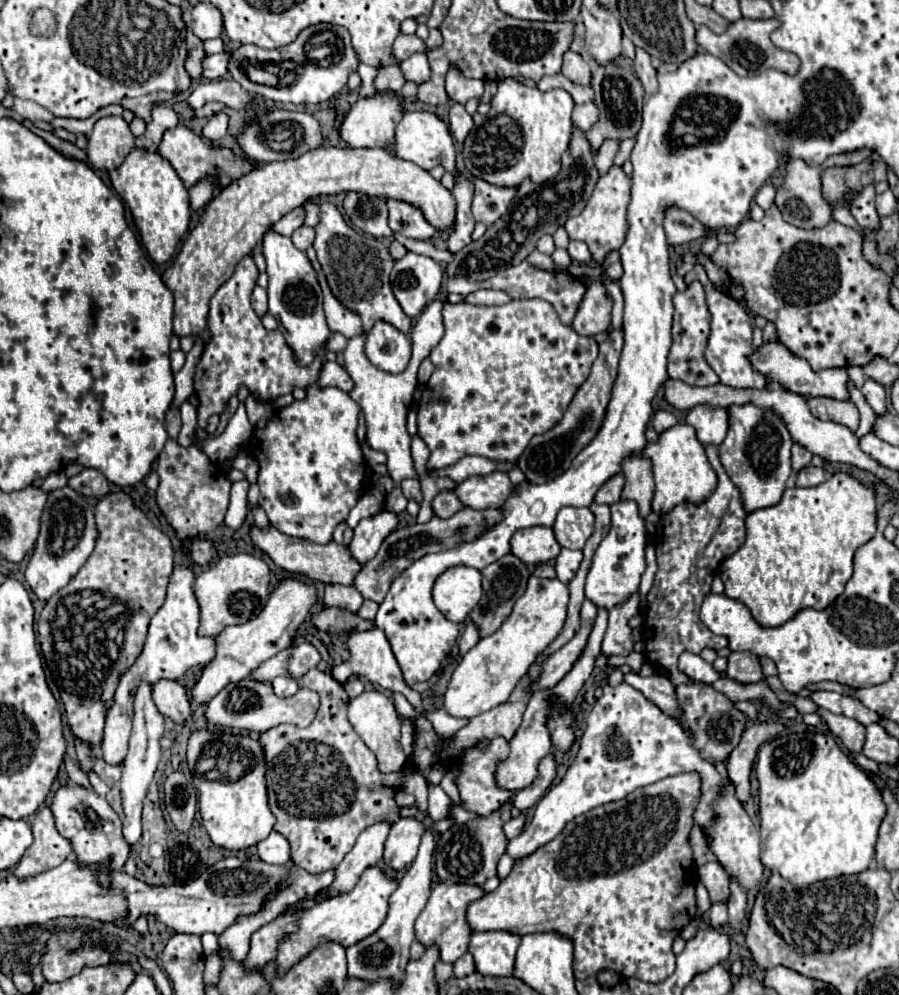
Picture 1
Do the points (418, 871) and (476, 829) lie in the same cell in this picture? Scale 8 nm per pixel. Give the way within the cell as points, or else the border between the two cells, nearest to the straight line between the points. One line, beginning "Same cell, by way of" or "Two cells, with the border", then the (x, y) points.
Two cells, with the border (434, 877), (434, 853), (437, 847), (437, 838), (439, 838), (440, 833), (445, 833), (455, 824)

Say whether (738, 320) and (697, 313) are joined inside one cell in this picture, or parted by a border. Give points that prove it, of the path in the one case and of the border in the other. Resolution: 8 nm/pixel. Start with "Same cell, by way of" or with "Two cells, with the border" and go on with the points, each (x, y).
Two cells, with the border (687, 286), (694, 284), (696, 281), (702, 284), (705, 291), (707, 308), (710, 312), (710, 334), (708, 335), (703, 355)

